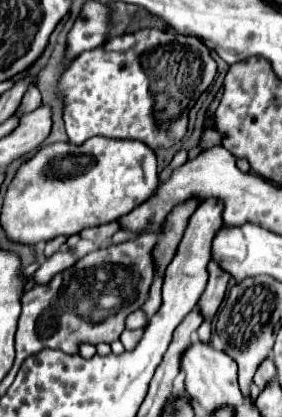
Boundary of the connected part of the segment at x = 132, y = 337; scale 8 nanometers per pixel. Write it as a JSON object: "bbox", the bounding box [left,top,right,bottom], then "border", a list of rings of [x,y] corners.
{"bbox":[120,328,144,350],"border":[[[142,328],[140,330],[124,330],[124,334],[120,336],[120,342],[124,344],[126,350],[134,350],[134,346],[142,340],[142,334],[144,334]]]}

